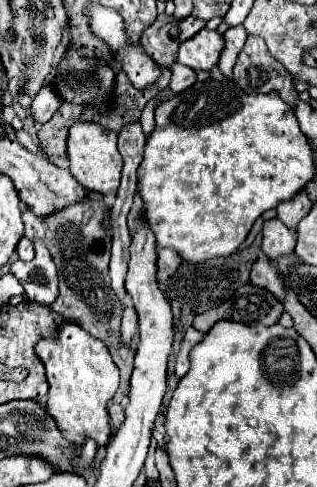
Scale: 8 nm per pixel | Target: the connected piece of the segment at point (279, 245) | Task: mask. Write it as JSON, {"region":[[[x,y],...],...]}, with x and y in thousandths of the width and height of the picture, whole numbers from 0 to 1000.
{"region":[[[880,448],[836,452],[830,460],[830,501],[823,513],[855,530],[880,530],[893,522],[918,522],[937,501],[937,485],[924,472],[912,472]]]}

